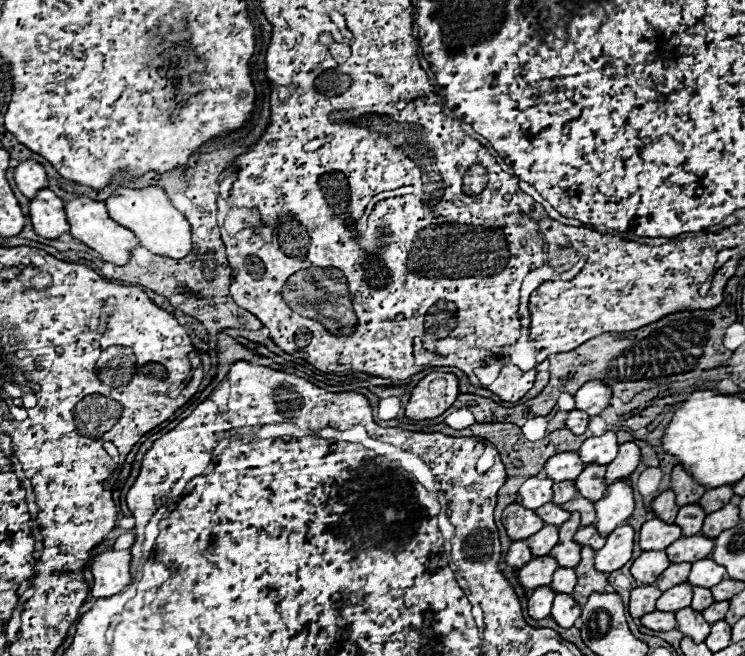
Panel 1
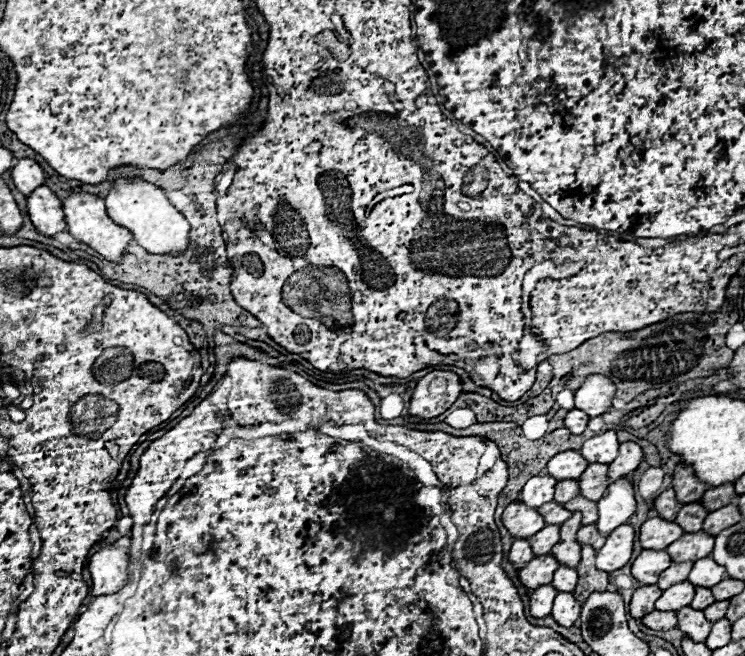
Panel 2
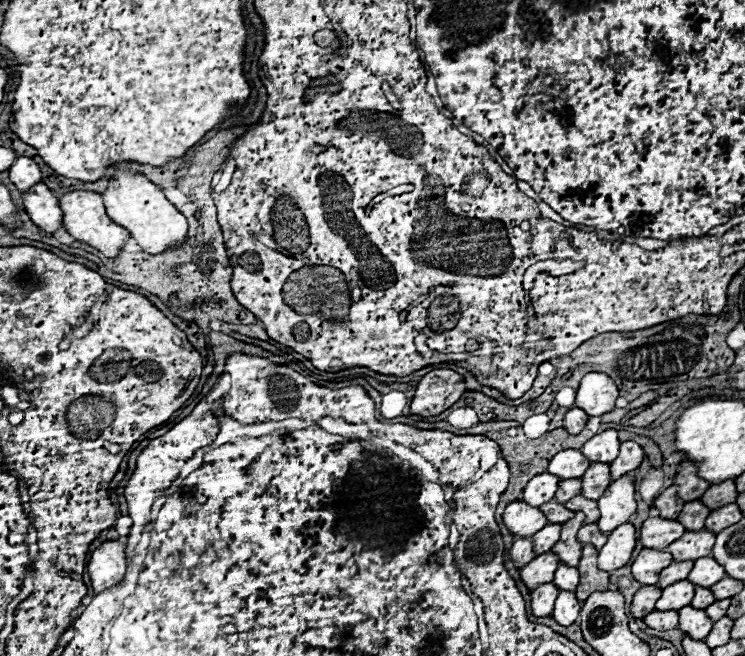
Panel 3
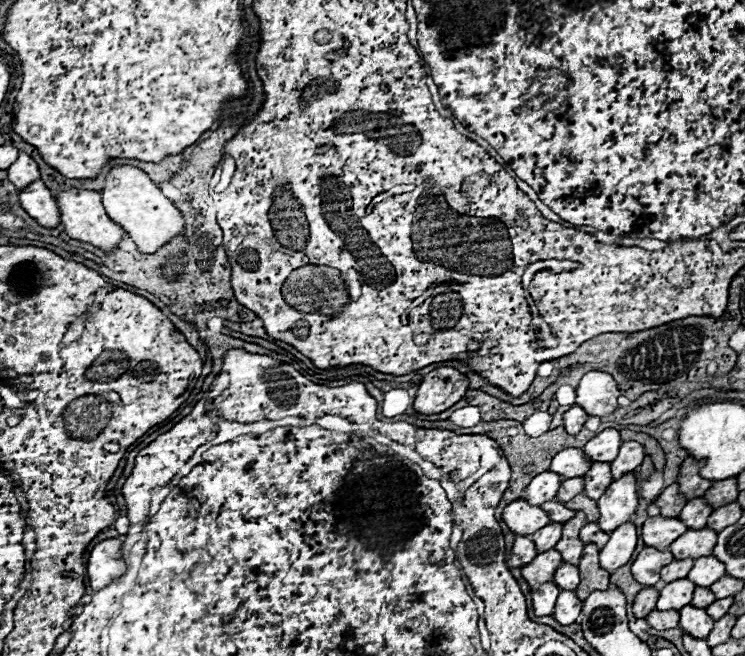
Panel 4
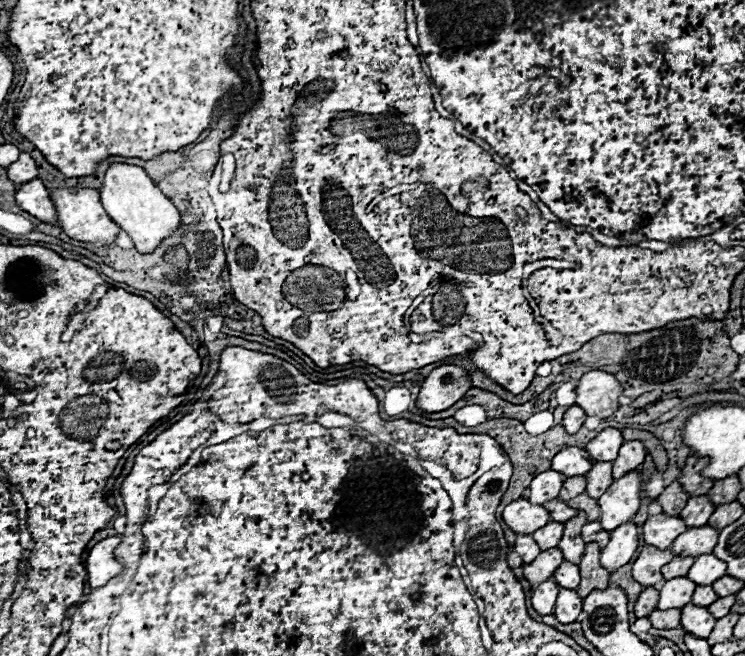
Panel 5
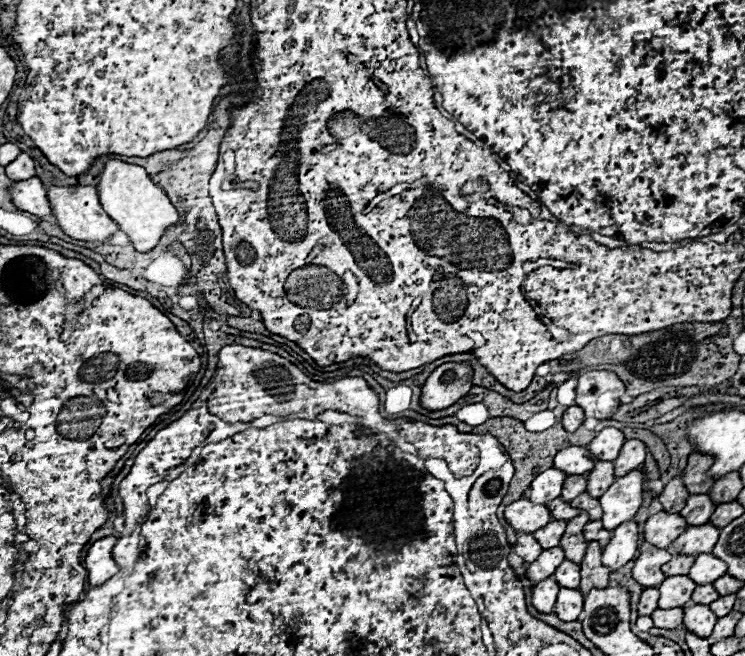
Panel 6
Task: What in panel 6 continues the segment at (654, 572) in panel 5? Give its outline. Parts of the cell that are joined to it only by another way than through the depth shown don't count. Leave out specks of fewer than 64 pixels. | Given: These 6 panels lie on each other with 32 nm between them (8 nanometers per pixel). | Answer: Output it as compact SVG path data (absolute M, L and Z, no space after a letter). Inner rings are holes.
M648 546L640 552L640 556L634 562L634 570L632 576L636 578L636 582L640 582L644 588L652 588L652 586L660 586L666 576L660 570L668 560L670 560L670 552L656 548L656 546Z

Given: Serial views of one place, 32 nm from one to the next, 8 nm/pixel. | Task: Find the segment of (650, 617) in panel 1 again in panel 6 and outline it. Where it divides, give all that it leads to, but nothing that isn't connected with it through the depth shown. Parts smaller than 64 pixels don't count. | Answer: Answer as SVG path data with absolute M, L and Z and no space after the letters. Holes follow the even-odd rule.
M658 608L652 612L652 620L656 628L666 628L666 630L680 628L684 620L684 608L670 608L670 610Z

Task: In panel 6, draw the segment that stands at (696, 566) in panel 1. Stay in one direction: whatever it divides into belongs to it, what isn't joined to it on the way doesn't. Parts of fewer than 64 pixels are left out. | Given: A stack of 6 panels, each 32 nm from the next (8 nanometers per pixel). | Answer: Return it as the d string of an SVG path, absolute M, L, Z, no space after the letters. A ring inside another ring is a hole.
M700 554L700 556L696 556L696 562L688 576L696 584L712 584L714 580L718 580L724 574L726 574L726 566L724 566L724 562L720 562L720 558L716 558L714 554Z

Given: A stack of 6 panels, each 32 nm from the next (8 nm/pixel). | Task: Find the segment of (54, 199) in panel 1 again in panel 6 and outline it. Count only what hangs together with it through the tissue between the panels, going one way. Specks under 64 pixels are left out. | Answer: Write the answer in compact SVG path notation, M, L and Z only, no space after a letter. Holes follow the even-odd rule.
M32 176L28 180L20 180L20 182L12 182L12 186L8 188L14 206L18 206L24 212L30 212L38 218L42 216L50 216L50 202L46 198L46 190L40 182L40 178Z

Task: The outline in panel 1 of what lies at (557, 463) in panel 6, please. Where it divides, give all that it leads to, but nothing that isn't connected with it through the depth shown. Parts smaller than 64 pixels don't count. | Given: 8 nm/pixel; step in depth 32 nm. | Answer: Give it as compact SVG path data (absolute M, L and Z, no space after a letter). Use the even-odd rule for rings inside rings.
M560 452L552 456L546 462L546 476L552 478L554 482L566 482L566 480L576 480L580 476L580 470L584 470L584 462L576 452Z

